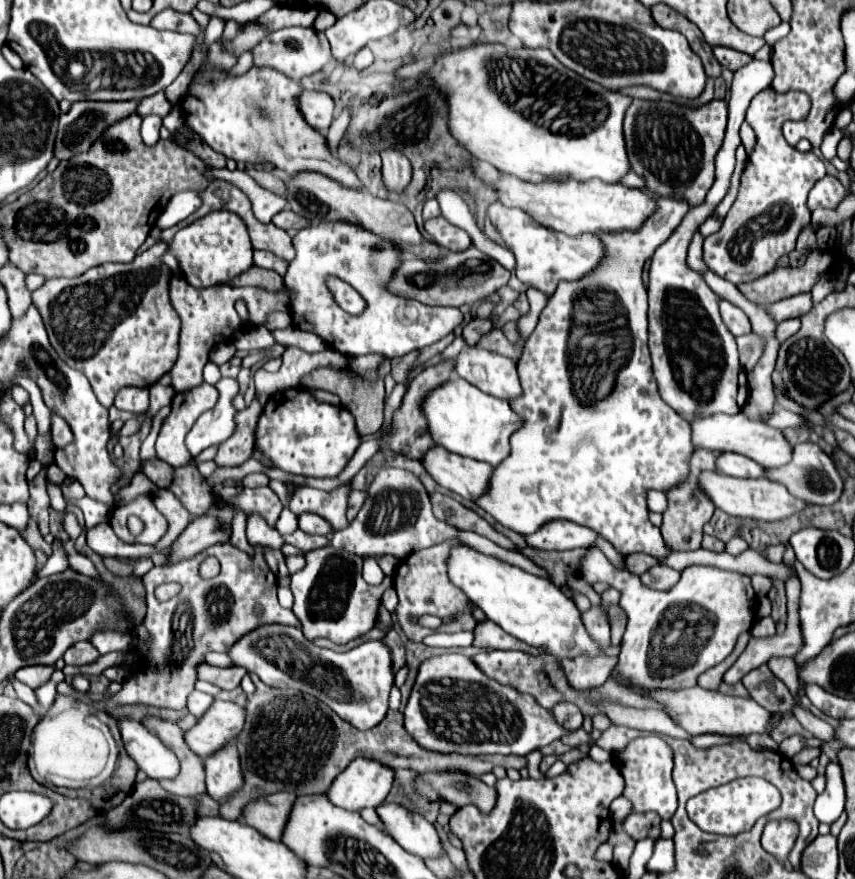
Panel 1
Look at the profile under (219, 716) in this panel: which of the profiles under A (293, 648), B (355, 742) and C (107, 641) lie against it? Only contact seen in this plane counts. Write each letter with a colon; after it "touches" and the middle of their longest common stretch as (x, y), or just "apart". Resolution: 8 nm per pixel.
A: apart
B: touches (242, 726)
C: apart

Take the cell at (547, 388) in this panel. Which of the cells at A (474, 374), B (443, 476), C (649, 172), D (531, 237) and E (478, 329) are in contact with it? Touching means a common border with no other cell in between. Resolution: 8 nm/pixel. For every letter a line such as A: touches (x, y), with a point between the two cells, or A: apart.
A: touches (518, 381)
B: touches (487, 484)
C: touches (675, 198)
D: touches (588, 272)
E: apart

